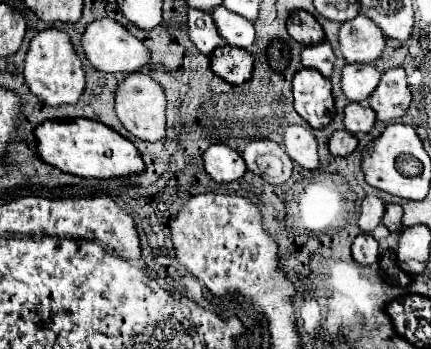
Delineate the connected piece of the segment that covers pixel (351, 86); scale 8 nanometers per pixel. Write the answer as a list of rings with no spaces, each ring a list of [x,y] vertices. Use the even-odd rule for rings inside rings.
[[[346,64],[340,74],[342,92],[350,102],[364,102],[378,86],[380,72],[370,64]]]

